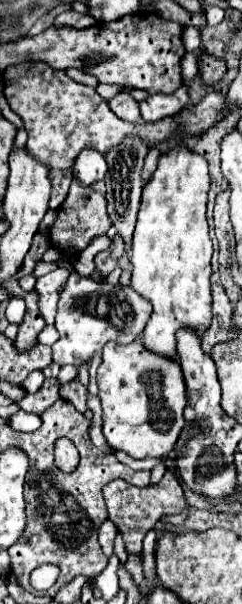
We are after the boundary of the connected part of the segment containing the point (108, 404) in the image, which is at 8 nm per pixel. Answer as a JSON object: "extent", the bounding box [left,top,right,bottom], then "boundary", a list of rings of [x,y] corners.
{"extent":[96,341,188,459],"boundary":[[[110,341],[104,345],[96,379],[102,401],[102,433],[108,445],[134,459],[166,457],[184,427],[184,407],[188,401],[180,363],[146,349],[142,341],[128,345]]]}

